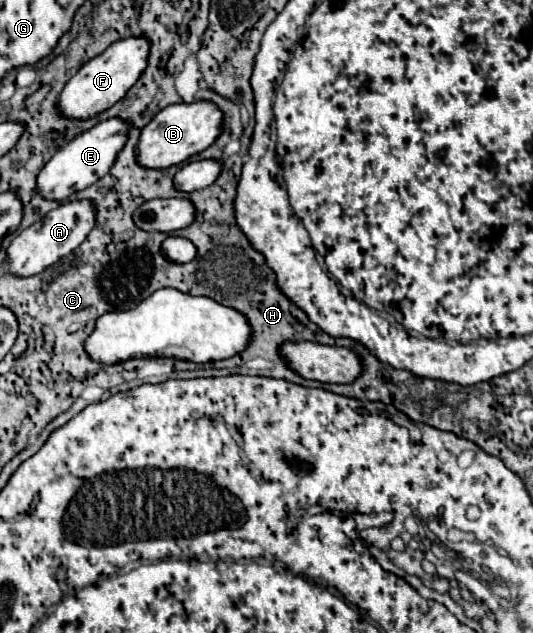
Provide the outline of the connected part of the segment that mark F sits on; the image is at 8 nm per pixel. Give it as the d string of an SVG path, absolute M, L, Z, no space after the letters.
M128 36L128 40L116 40L100 56L88 60L64 86L58 108L66 118L92 118L110 106L114 106L124 94L138 82L144 68L148 66L150 40L146 36Z

